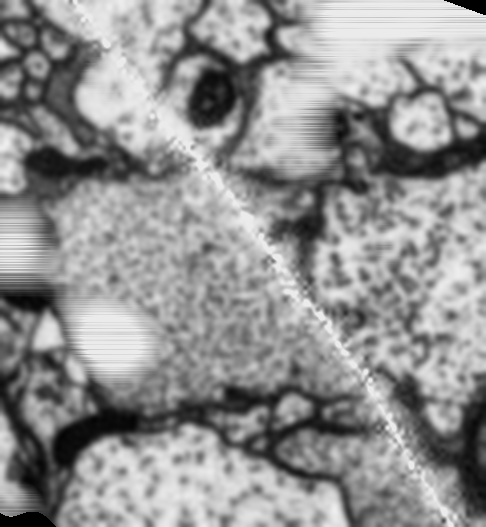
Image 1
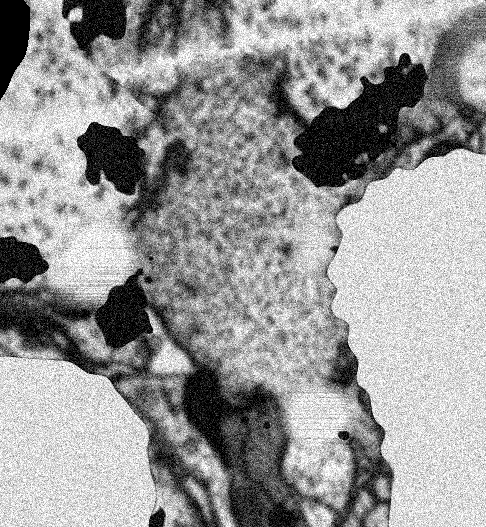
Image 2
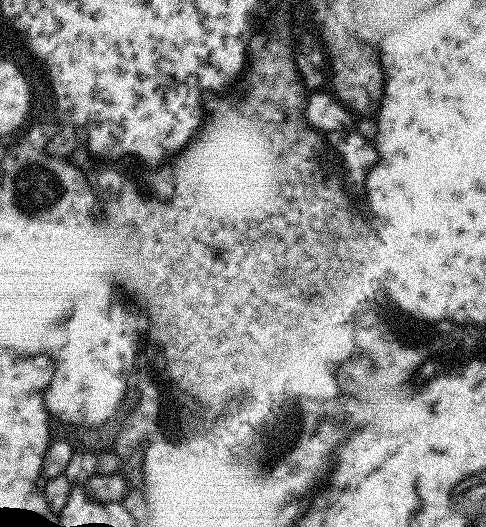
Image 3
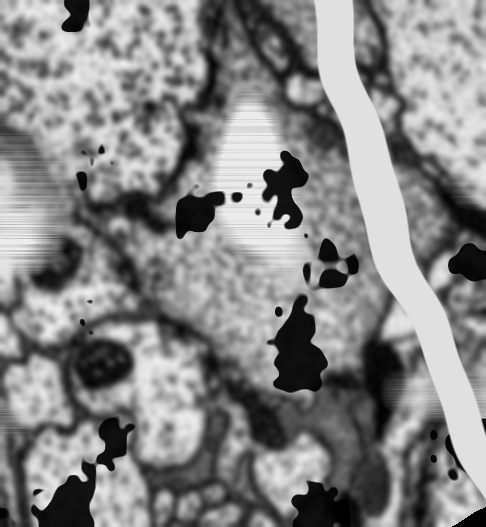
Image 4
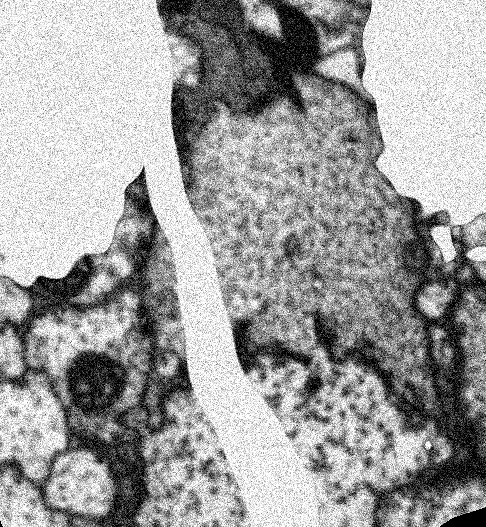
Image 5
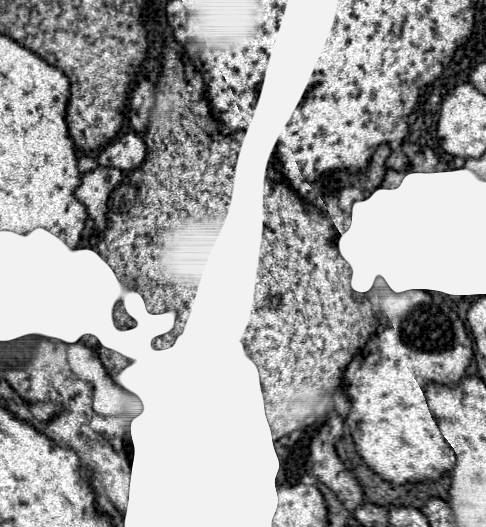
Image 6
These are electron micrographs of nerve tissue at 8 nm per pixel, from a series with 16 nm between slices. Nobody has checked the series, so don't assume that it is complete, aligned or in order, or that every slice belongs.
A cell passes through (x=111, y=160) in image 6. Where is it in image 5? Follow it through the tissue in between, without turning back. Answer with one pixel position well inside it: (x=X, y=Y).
(x=432, y=298)

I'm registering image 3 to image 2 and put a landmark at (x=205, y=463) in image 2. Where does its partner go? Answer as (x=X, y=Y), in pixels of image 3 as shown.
(x=279, y=486)

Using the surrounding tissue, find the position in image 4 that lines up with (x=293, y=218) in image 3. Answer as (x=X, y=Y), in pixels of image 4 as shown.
(x=310, y=198)

